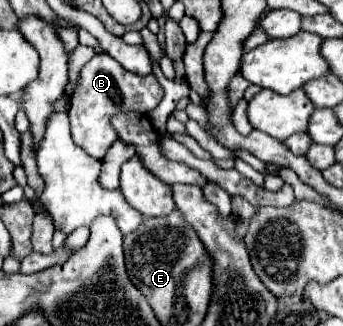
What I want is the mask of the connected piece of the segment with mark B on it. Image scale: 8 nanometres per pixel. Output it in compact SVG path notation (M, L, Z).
M107 53L95 55L83 69L77 81L77 89L71 97L69 121L71 121L71 135L73 141L83 147L91 157L101 159L111 143L117 139L117 131L111 125L111 117L123 111L137 111L147 115L153 111L159 101L163 99L163 87L153 75L133 75L125 71L113 57Z

